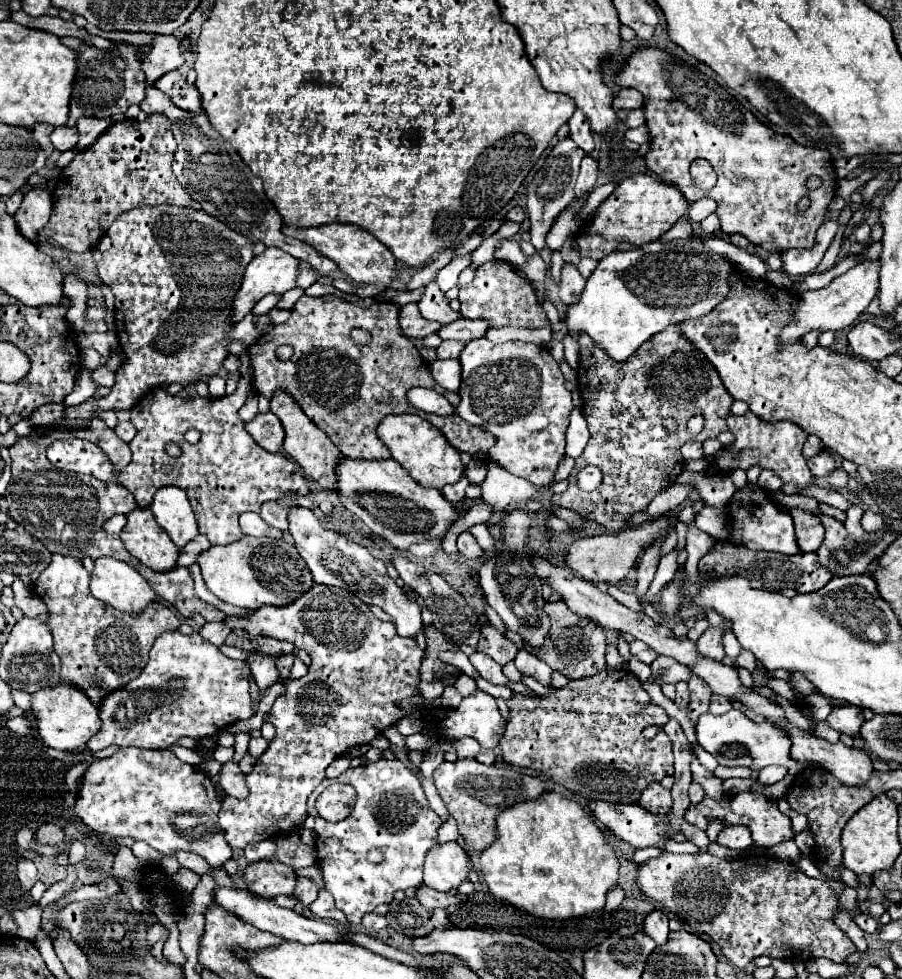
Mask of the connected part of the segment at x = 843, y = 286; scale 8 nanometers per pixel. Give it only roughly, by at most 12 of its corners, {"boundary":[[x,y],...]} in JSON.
{"boundary":[[879,260],[801,294],[781,342],[851,326],[879,290]]}

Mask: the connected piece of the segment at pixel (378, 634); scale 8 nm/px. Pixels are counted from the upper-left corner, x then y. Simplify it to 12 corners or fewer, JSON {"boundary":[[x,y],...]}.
{"boundary":[[313,584],[227,616],[311,656],[225,796],[233,850],[293,832],[327,766],[407,716],[423,650]]}

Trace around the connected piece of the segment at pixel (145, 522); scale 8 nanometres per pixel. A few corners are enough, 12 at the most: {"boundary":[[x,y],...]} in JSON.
{"boundary":[[149,508],[127,514],[125,548],[159,572],[177,564],[179,548]]}

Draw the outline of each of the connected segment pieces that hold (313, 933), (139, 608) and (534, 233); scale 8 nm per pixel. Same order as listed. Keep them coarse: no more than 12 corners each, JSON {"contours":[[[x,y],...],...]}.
{"contours":[[[215,886],[213,900],[243,922],[301,944],[349,942],[335,926],[247,890]],[[95,560],[91,594],[143,612],[157,594],[121,560]],[[571,138],[549,150],[527,186],[531,244],[575,198],[585,152]]]}

